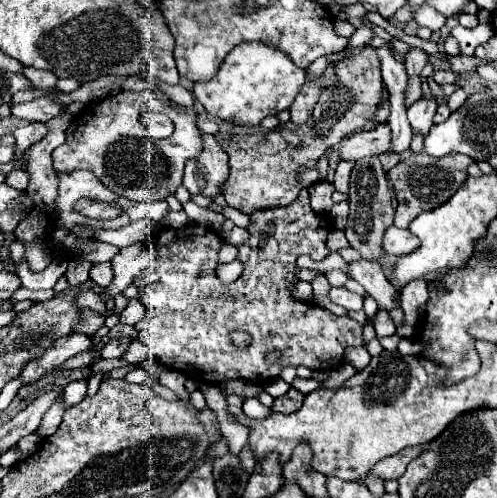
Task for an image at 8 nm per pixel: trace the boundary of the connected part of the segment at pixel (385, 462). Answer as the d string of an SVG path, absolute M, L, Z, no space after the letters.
M418 445L418 447L408 447L404 451L400 451L398 455L392 455L392 457L386 457L386 459L380 459L374 467L372 467L372 475L388 481L388 479L398 479L404 471L406 471L406 465L416 457L420 455L420 451L424 449L426 445Z

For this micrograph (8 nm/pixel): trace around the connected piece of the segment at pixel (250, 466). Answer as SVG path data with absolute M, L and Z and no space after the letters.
M248 445L240 451L240 463L242 463L242 467L244 467L244 471L246 471L248 475L250 475L250 473L254 473L256 461L254 461L254 455L252 455L252 451L250 451L250 447L248 447Z

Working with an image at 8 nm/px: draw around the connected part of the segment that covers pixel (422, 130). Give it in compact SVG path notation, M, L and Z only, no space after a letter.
M422 99L408 107L408 121L412 127L412 135L426 137L432 127L432 117L436 113L436 101L434 99Z

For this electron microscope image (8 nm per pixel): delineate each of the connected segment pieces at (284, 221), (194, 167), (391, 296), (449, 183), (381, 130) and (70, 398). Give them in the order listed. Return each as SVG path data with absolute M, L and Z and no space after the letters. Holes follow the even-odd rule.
M306 189L300 191L298 199L296 199L292 205L276 207L276 209L262 209L262 211L258 211L258 213L252 213L252 225L248 227L250 239L248 239L244 245L238 247L238 259L244 263L244 273L242 273L242 275L236 279L236 283L232 283L232 285L222 285L222 283L216 279L216 273L214 273L216 261L218 261L218 251L220 251L222 243L224 243L224 239L218 237L218 233L214 233L212 229L200 227L200 225L192 225L192 223L186 225L186 227L182 227L182 229L162 229L160 235L158 235L158 239L154 239L154 243L152 243L154 261L134 279L134 285L140 287L140 301L142 301L144 309L146 309L142 321L136 325L138 335L140 335L140 341L152 351L152 355L154 355L162 365L166 365L166 367L170 367L170 369L182 371L188 379L206 381L206 383L224 383L224 381L228 381L228 379L244 379L244 381L252 381L252 383L268 383L268 381L280 377L282 369L286 369L286 367L294 367L294 369L296 369L296 367L300 367L300 365L310 367L312 371L330 369L332 365L336 365L338 361L342 361L344 349L346 349L348 345L364 345L364 337L362 337L364 325L358 323L358 321L354 321L354 319L350 319L350 317L336 317L336 315L332 315L330 311L326 311L326 309L322 309L322 307L318 307L318 305L304 303L304 301L298 301L298 299L292 297L292 289L294 289L294 285L298 283L298 277L294 277L296 271L298 271L298 267L296 267L296 257L298 257L300 253L308 253L312 259L324 259L324 257L328 255L326 235L328 235L330 229L332 229L330 217L328 217L328 215L316 215L316 213L310 209L310 197L308 197L308 191L306 191ZM232 331L246 331L246 333L250 335L250 343L248 343L246 347L236 347L234 341L232 341L232 337L230 337ZM270 349L280 349L280 351L282 351L282 361L278 363L278 367L266 367L266 363L264 363L264 353L270 351Z
M202 135L202 139L204 151L198 159L186 161L182 185L192 195L204 195L214 199L222 193L224 181L228 179L228 155L214 135Z
M360 259L348 263L348 275L356 279L366 289L366 293L378 301L380 309L390 311L400 305L400 299L398 299L400 293L390 285L390 281L387 280L377 261Z
M448 155L448 157L442 157L442 159L426 159L426 163L420 163L420 165L418 165L418 159L408 157L408 159L400 161L396 167L392 167L388 171L388 179L394 185L396 199L398 199L394 225L406 229L418 213L446 203L456 193L456 189L468 179L466 169L472 163L474 163L474 159L470 159L470 157Z
M378 125L370 131L356 131L340 143L338 157L344 161L358 161L364 157L380 155L390 149L390 129L388 125Z
M78 380L69 383L64 388L64 404L65 409L72 405L78 404L87 395L87 382Z

